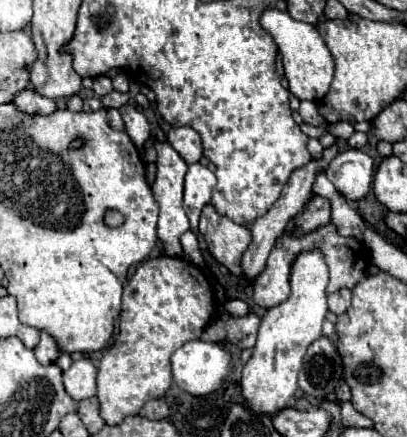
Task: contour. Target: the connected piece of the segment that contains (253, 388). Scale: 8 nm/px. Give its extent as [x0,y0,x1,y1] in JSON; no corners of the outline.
[241,249,329,415]

